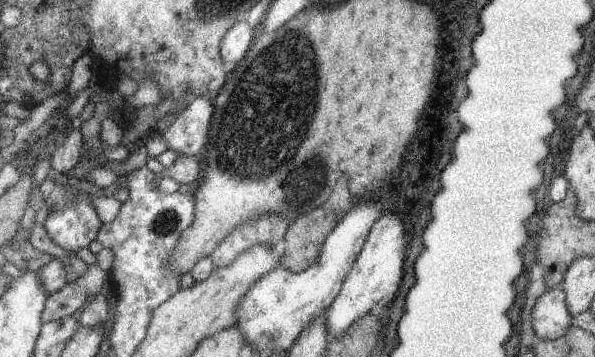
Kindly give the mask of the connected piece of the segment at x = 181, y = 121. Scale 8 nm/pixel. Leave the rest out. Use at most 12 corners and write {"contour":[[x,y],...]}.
{"contour":[[198,98],[161,127],[167,149],[196,158],[208,141],[212,102]]}

